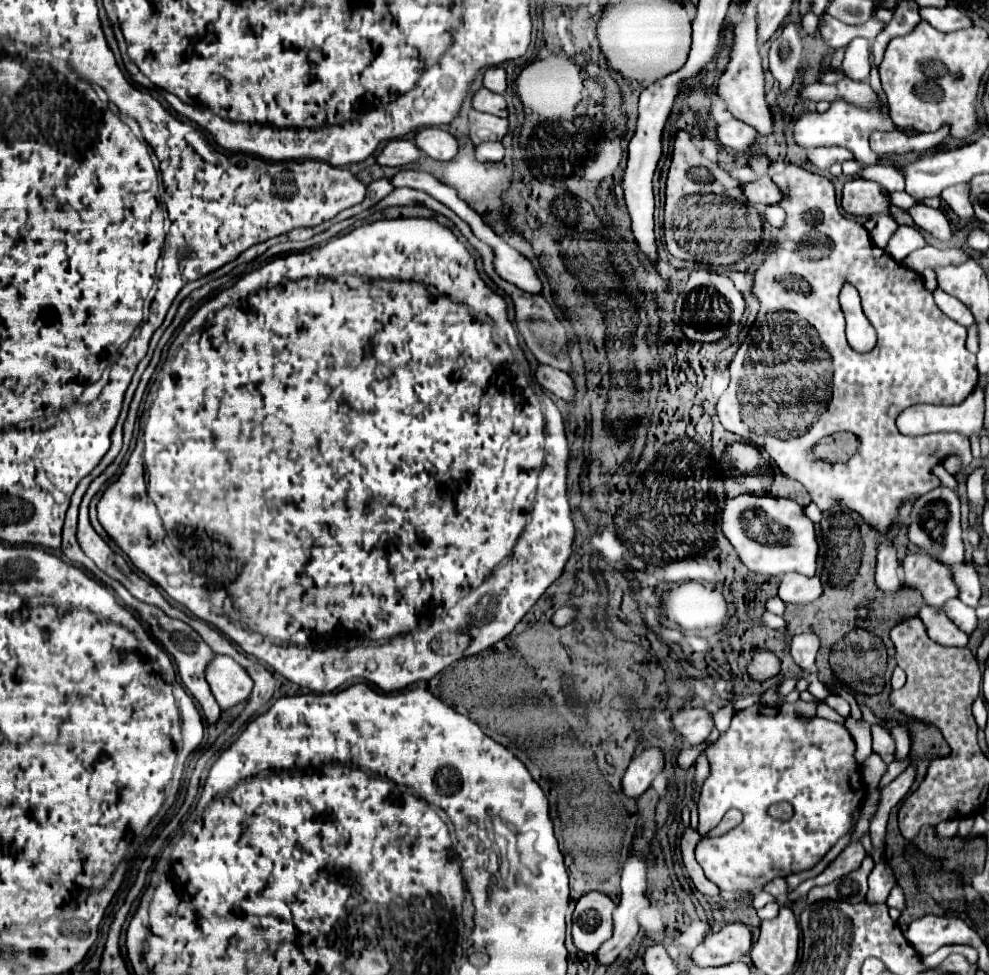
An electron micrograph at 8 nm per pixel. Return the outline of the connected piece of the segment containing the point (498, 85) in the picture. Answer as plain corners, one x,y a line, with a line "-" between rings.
494,66
494,68
488,68
484,72
484,80
482,80
484,88
496,92
496,94
502,94
506,90
506,70
502,66

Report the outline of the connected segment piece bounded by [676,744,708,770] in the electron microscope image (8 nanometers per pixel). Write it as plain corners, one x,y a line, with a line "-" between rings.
700,744
700,746
694,746
694,748
684,748
684,750
678,754
676,764
678,764
682,770
688,770
688,768
694,764
694,760
698,758
698,754
706,750
706,746
708,746
708,744

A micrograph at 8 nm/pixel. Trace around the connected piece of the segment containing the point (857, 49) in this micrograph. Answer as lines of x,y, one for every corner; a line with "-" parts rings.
854,38
848,48
846,48
846,56
842,62
842,72
848,78
854,80
866,80
870,76
870,64
866,64
866,60
870,60
870,44
864,38

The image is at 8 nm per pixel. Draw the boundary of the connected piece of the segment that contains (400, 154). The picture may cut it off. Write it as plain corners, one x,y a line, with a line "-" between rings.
400,138
400,140
388,142
378,154
376,162
380,166
404,166
404,164
416,162
418,156
420,156
420,150
414,146
414,142

